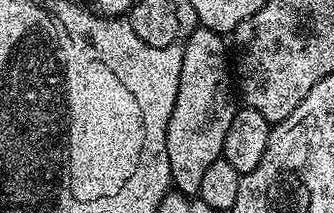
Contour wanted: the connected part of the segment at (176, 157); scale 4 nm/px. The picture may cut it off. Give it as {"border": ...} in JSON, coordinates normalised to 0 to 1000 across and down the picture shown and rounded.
{"border":[[[590,122],[545,216],[533,437],[518,465],[509,568],[500,577],[497,718],[518,883],[536,911],[581,925],[602,887],[608,817],[668,723],[677,620],[689,606],[707,493],[689,446],[695,408],[689,324],[677,315],[683,211],[674,178],[623,127]]]}

